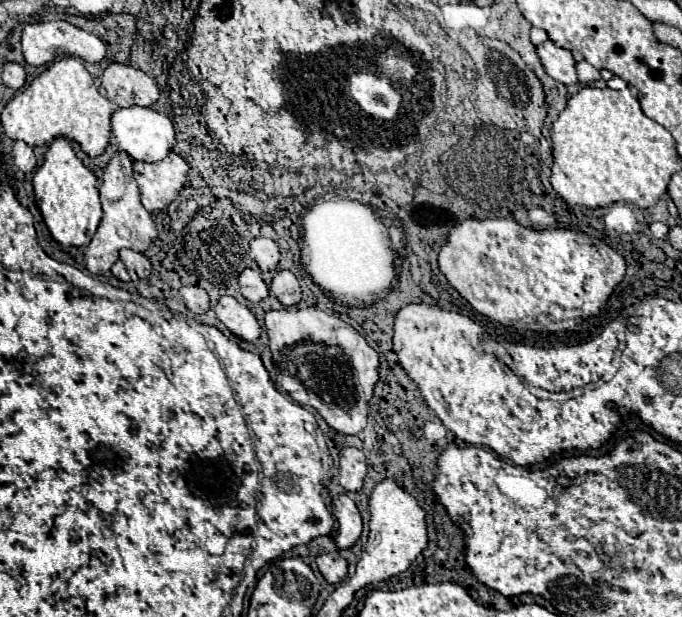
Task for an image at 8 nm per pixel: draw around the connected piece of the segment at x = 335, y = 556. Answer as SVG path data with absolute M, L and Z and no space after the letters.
M330 552L330 554L318 556L316 566L318 566L320 574L324 576L324 580L330 584L338 584L340 580L346 578L346 572L348 572L348 562L340 556L340 552Z

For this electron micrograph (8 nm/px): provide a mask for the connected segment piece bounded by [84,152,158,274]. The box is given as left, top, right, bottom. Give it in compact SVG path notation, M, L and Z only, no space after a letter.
M118 152L118 156L114 156L110 164L104 168L100 184L100 202L104 216L92 242L84 252L84 262L88 272L92 274L110 274L110 268L118 260L118 252L122 248L130 248L134 252L146 252L158 234L150 212L140 202L140 190L132 176L132 158L126 152Z

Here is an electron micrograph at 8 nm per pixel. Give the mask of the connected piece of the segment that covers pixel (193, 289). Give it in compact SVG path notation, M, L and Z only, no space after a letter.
M184 286L180 288L180 298L186 304L186 308L194 314L206 314L210 310L210 300L204 288L200 286Z

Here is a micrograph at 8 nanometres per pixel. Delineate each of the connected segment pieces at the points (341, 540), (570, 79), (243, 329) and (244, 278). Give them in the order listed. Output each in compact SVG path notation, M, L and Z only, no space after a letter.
M340 494L332 502L332 510L334 510L334 516L338 520L338 534L336 534L334 542L340 550L346 550L346 548L354 546L354 542L362 534L360 512L358 512L356 504L346 494Z
M546 40L544 44L536 46L536 52L538 52L538 58L540 58L546 74L550 74L554 80L558 80L566 86L578 82L576 70L574 70L576 62L568 50L558 48L550 40Z
M222 296L214 308L216 318L240 340L244 342L256 342L260 336L260 326L254 318L254 314L242 306L232 296Z
M246 268L240 272L238 276L238 284L240 284L240 292L246 300L250 300L252 304L262 302L264 298L268 298L268 288L264 284L264 280L260 278L260 272Z

